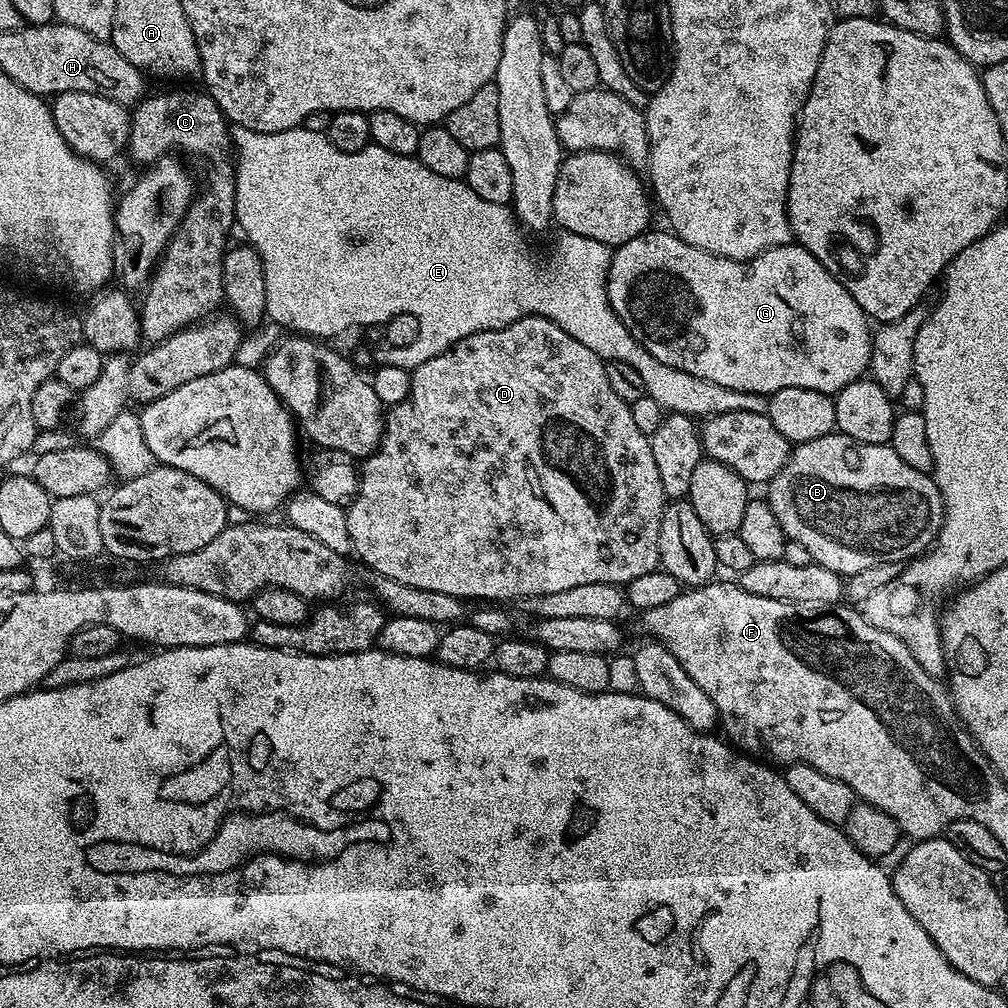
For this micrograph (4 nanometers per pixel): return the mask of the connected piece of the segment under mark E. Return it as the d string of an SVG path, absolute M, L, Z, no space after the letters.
M309 126L291 128L281 132L255 132L245 128L233 127L230 135L234 145L236 169L236 224L244 231L243 239L256 249L256 253L262 258L264 267L264 277L266 278L266 316L269 321L273 320L276 324L285 324L292 334L303 334L309 338L328 338L332 332L332 324L377 324L383 326L388 323L389 316L398 314L414 314L418 318L418 338L410 342L410 346L405 348L385 347L383 363L399 368L409 370L422 366L430 358L438 358L450 346L454 346L462 338L470 334L478 334L486 330L498 330L510 326L523 316L541 316L566 330L570 338L578 338L582 346L594 350L605 362L617 360L618 362L627 362L638 370L642 377L646 395L654 398L658 406L662 406L665 413L677 412L683 416L693 418L707 418L717 416L718 414L734 414L735 412L762 412L768 411L768 397L759 396L757 392L743 392L742 390L730 390L727 386L718 386L715 382L706 382L706 378L694 378L694 374L686 374L686 370L674 370L674 366L666 366L666 362L658 362L650 350L646 350L630 334L630 330L620 321L618 314L610 306L608 297L608 271L612 261L613 249L602 242L594 242L594 238L582 238L582 234L561 231L560 237L556 240L556 245L552 248L552 253L545 260L536 260L534 253L528 249L528 244L524 241L525 233L522 231L522 225L516 219L516 213L506 204L495 204L486 202L483 198L478 198L474 190L463 180L454 178L442 178L442 174L434 174L434 170L426 170L422 162L415 156L403 156L402 154L390 154L377 144L368 144L362 150L357 152L347 152L338 150L328 141L327 135L323 131L315 132Z

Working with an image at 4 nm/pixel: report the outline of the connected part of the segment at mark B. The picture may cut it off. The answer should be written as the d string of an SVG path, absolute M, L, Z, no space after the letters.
M839 434L814 438L814 442L795 445L789 451L786 466L782 466L782 470L778 470L778 474L774 474L774 478L768 481L766 491L768 491L766 499L770 510L774 510L774 516L778 518L778 526L782 526L785 537L806 546L812 563L826 566L826 570L839 572L844 578L858 574L858 570L867 570L869 566L878 566L878 562L900 564L919 557L935 545L936 536L940 533L940 527L944 521L944 499L938 490L936 481L929 473L914 470L914 466L906 466L906 462L902 462L902 458L898 458L898 454L894 454L891 443L863 444L854 438Z

